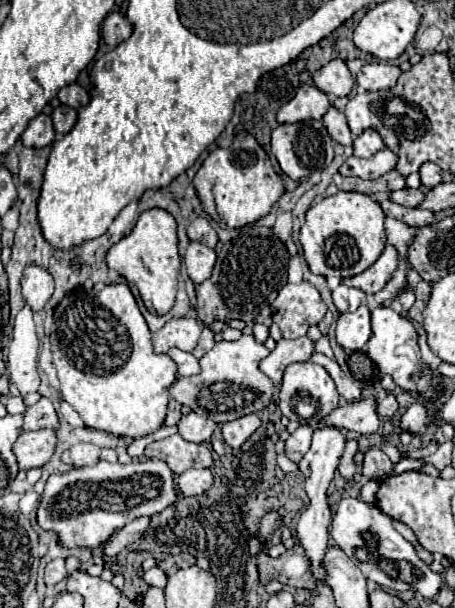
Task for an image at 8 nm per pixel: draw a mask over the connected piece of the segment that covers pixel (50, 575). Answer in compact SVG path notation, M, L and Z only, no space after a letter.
M57 558L57 560L51 560L45 568L45 584L57 584L61 582L63 578L67 578L67 570L65 570L65 560L63 558Z

